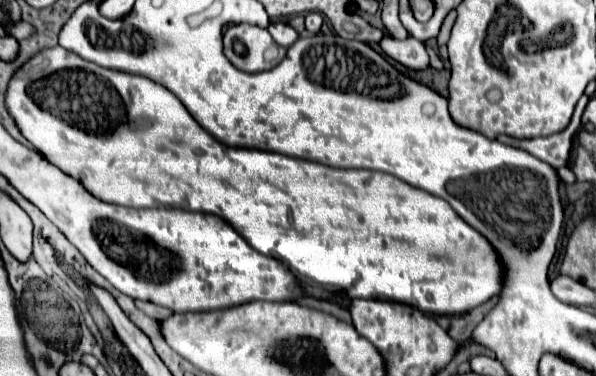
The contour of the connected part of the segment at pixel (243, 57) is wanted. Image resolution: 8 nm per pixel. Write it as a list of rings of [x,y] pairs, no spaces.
[[[240,23],[224,33],[224,55],[246,73],[260,73],[280,63],[280,45],[262,27]]]

